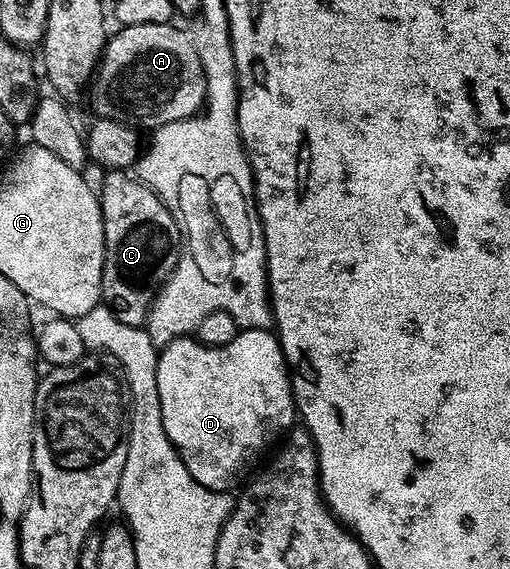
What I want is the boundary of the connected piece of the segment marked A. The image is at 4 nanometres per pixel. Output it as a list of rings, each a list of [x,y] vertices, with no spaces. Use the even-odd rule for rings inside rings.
[[[143,23],[118,28],[117,34],[105,42],[101,61],[87,89],[87,98],[93,104],[97,117],[110,117],[125,125],[140,126],[152,131],[167,123],[175,123],[184,117],[193,117],[201,112],[205,104],[205,76],[203,63],[199,63],[199,51],[188,32],[176,29],[176,24],[160,25]]]

